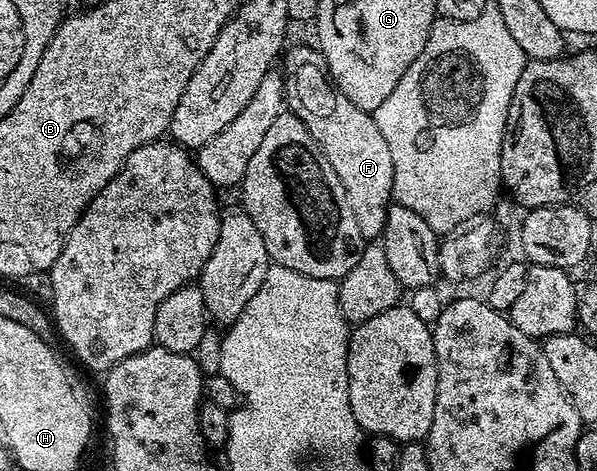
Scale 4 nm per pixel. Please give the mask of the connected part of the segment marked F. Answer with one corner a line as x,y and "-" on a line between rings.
286,48
283,53
283,76
285,78
285,104
288,112
294,113
307,127
311,139
323,151
327,163
339,175
347,204
359,231
366,239
377,239
385,232
387,211
393,196
393,164
387,139
379,131
376,116
370,110
355,107
347,95
343,95
333,84
325,56
316,48

